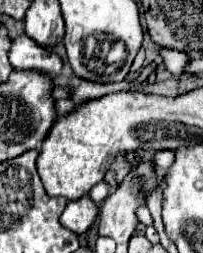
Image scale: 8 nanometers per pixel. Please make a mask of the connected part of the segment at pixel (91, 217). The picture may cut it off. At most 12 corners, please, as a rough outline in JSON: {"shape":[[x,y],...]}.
{"shape":[[88,196],[66,204],[60,224],[84,234],[98,216],[98,206]]}

